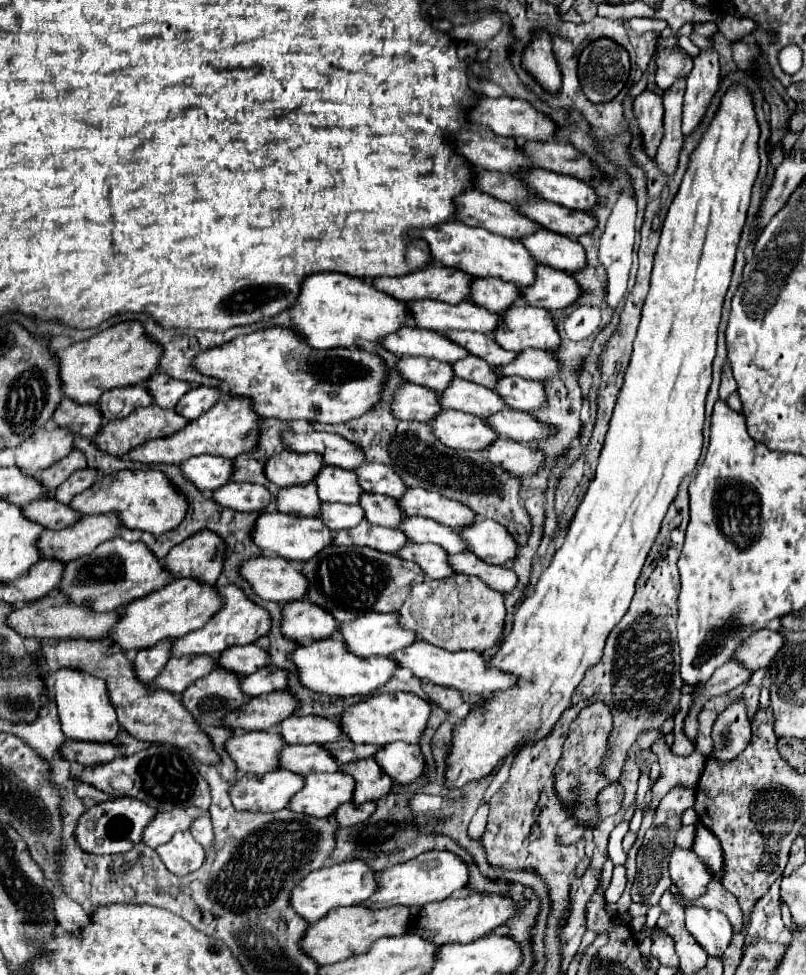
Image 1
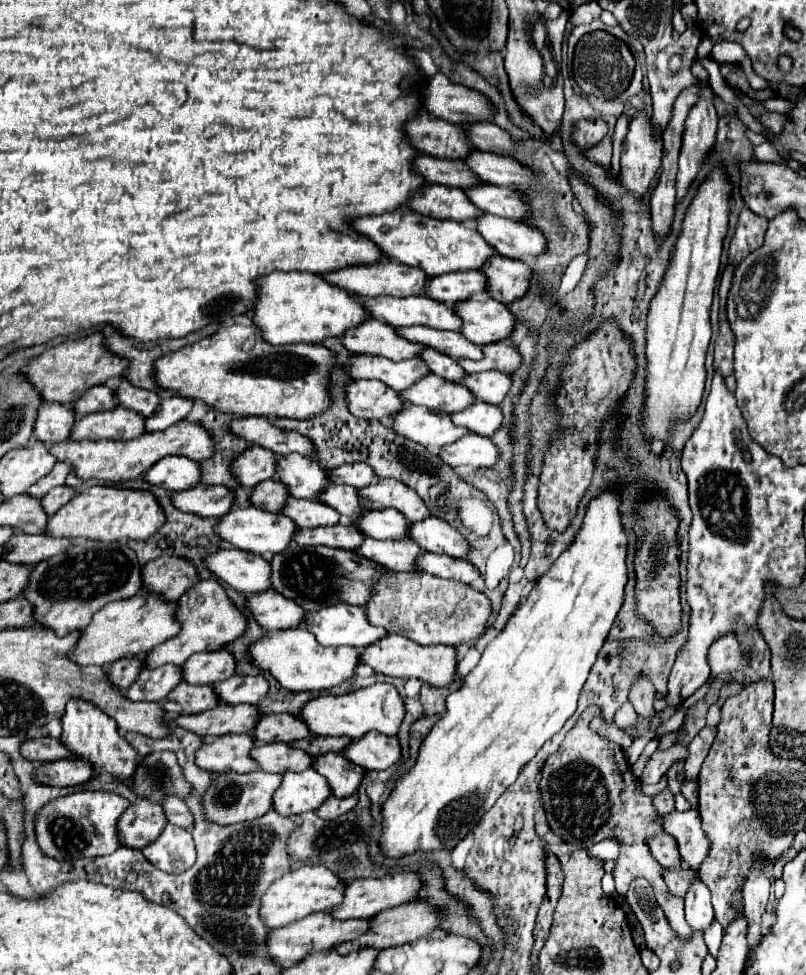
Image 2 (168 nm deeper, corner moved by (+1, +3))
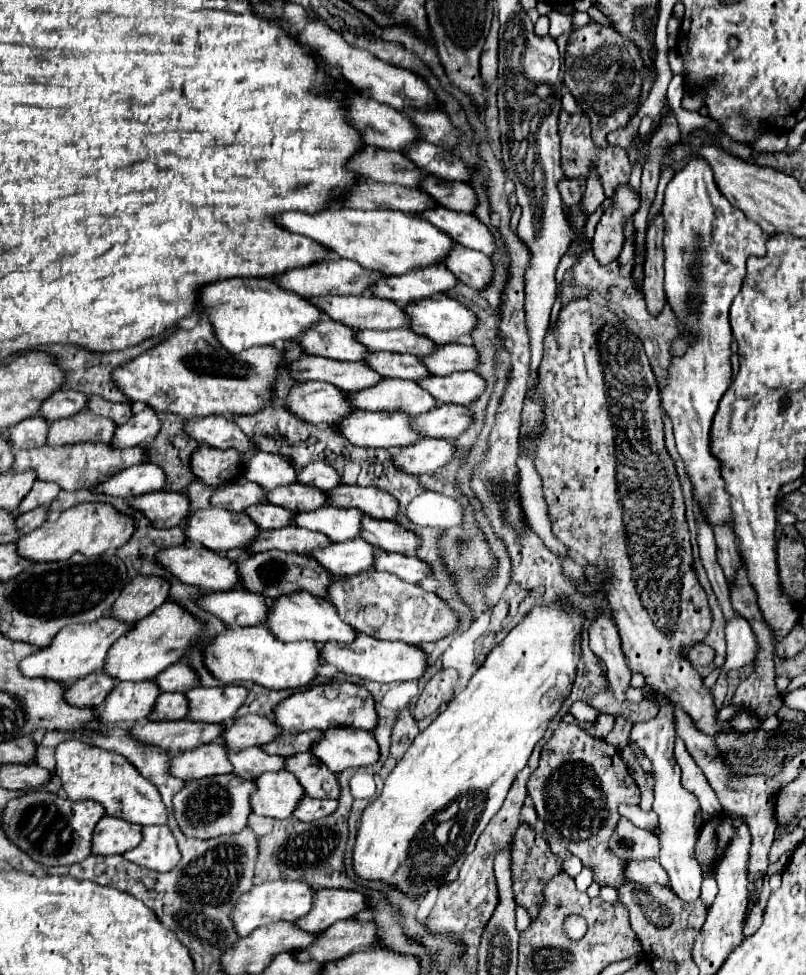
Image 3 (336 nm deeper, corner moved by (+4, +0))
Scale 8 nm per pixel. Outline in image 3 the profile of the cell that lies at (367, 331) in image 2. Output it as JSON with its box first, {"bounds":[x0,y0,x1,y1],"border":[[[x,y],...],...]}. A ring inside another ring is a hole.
{"bounds":[300,317,368,361],"border":[[[324,317],[316,329],[308,329],[300,339],[300,345],[308,355],[320,355],[340,361],[360,361],[368,357],[368,347],[356,339],[356,329]]]}

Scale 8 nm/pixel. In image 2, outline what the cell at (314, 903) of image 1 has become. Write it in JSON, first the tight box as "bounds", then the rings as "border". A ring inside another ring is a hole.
{"bounds":[259,866,345,928],"border":[[[301,866],[293,872],[283,874],[283,878],[275,880],[269,886],[269,890],[261,898],[259,918],[263,918],[263,924],[267,928],[287,926],[289,922],[301,920],[313,912],[323,912],[337,906],[343,900],[343,888],[345,886],[339,882],[339,878],[325,866]]]}

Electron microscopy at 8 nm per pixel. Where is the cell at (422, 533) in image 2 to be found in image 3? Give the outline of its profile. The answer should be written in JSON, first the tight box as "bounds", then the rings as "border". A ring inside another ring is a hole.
{"bounds":[360,517,422,555],"border":[[[364,517],[364,529],[360,533],[368,543],[384,549],[396,551],[404,555],[416,555],[416,549],[422,543],[422,537],[414,531],[406,529],[396,521],[378,521]]]}

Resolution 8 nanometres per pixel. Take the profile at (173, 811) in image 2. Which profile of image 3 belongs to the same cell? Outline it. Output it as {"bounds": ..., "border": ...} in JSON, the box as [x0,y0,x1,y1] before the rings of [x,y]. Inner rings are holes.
{"bounds":[54,741,168,825],"border":[[[62,741],[56,747],[56,769],[54,773],[60,777],[62,787],[72,801],[84,801],[94,799],[104,805],[106,815],[114,815],[120,819],[126,819],[130,823],[140,825],[166,825],[168,823],[168,811],[162,803],[162,797],[156,789],[156,785],[140,775],[138,769],[130,765],[128,759],[88,745],[84,741]]]}

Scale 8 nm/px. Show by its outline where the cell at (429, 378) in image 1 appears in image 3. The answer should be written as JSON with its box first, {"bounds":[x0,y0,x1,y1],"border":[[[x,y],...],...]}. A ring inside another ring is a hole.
{"bounds":[292,355,384,391],"border":[[[306,355],[300,361],[292,363],[292,373],[298,381],[326,381],[344,391],[360,391],[378,385],[384,377],[364,365],[364,361],[336,361],[328,357]]]}

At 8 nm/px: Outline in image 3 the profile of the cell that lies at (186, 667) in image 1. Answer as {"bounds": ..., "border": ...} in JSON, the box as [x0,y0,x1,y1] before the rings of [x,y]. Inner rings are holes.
{"bounds":[98,681,160,725],"border":[[[154,681],[116,683],[112,693],[106,697],[104,707],[98,711],[98,719],[102,725],[110,725],[148,717],[158,695],[160,687]]]}

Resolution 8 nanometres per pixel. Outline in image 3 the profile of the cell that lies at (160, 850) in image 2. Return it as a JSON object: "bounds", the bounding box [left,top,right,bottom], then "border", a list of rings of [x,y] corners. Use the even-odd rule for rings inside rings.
{"bounds":[124,825,182,871],"border":[[[168,825],[144,827],[142,833],[142,843],[136,849],[126,851],[124,859],[152,871],[170,871],[180,863],[182,855]]]}

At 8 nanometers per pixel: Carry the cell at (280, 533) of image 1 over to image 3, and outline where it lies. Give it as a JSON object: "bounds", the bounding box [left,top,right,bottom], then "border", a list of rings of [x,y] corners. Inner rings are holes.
{"bounds":[186,509,260,553],"border":[[[198,509],[192,511],[186,537],[192,543],[202,543],[206,549],[226,553],[230,549],[250,549],[260,527],[246,513],[232,513],[228,509]]]}

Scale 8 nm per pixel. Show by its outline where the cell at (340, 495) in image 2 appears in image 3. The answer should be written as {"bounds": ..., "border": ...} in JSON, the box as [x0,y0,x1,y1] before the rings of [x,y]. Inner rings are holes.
{"bounds":[268,483,328,511],"border":[[[296,483],[286,485],[284,489],[274,489],[268,493],[268,501],[274,505],[288,505],[292,511],[316,511],[326,505],[328,495],[312,485]]]}

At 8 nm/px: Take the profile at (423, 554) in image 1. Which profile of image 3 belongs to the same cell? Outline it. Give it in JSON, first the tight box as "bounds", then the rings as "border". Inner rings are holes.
{"bounds":[310,539,382,577],"border":[[[352,539],[346,543],[334,543],[328,549],[314,549],[310,555],[324,565],[332,575],[346,577],[346,575],[358,575],[374,569],[376,553],[382,549],[376,549],[364,539]]]}

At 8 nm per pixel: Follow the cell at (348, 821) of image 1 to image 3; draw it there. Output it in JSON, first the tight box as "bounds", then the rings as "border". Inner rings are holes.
{"bounds":[294,797,338,821],"border":[[[304,797],[304,801],[300,801],[300,809],[296,809],[294,817],[298,817],[300,821],[316,821],[316,819],[332,815],[336,809],[338,809],[336,799]]]}

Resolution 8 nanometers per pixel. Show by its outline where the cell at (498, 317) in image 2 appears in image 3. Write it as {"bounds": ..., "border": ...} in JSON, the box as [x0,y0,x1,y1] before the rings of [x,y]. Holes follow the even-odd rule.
{"bounds":[406,297,478,345],"border":[[[432,297],[432,301],[406,307],[412,317],[412,329],[432,337],[438,345],[456,343],[462,335],[472,335],[478,327],[478,315],[450,297]]]}

